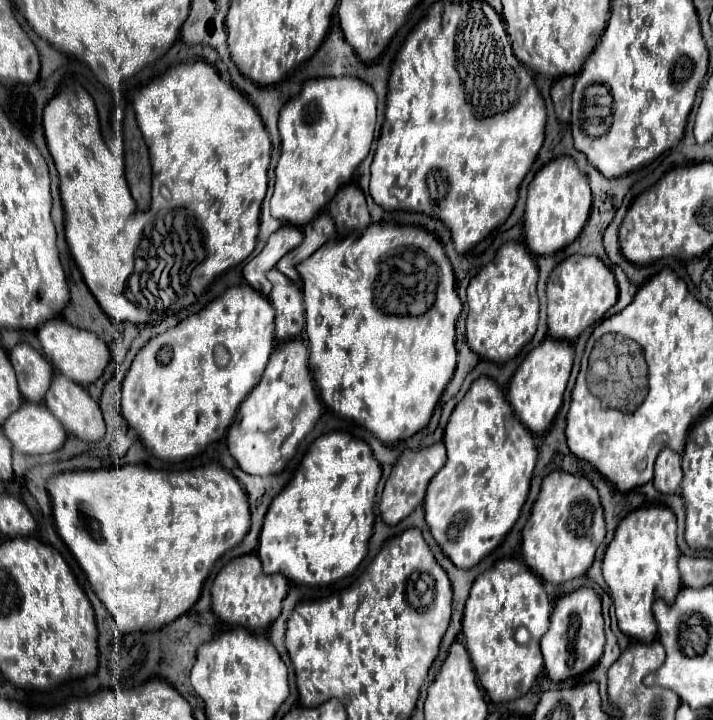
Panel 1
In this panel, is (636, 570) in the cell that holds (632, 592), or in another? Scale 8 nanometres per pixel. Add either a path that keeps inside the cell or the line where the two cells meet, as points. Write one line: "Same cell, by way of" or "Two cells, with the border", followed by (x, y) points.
Same cell, by way of (630, 587)

